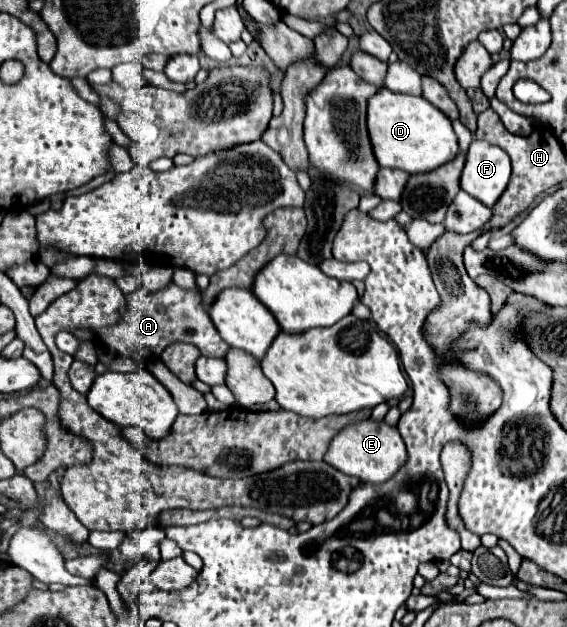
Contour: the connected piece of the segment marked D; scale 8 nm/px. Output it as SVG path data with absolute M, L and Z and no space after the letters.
M380 90L368 100L368 132L382 168L400 168L408 174L432 172L458 154L458 140L450 118L422 96Z

